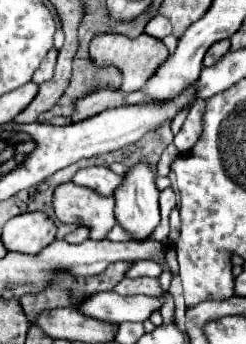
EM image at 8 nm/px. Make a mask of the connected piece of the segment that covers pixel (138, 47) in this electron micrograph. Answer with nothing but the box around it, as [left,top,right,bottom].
[91,32,169,92]

